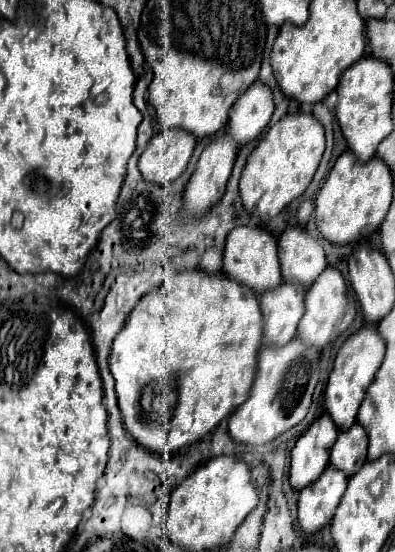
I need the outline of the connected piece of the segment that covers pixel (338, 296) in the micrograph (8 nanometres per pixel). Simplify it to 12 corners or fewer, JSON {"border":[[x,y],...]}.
{"border":[[334,266],[308,288],[298,338],[322,350],[346,328]]}

